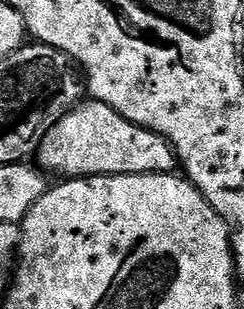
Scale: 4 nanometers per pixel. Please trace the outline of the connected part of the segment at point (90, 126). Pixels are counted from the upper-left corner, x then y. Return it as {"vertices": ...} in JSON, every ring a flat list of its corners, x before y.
{"vertices":[[92,99,60,114,50,124,37,147,35,161,46,174,58,173,61,179,110,177,124,173,171,173,179,165,177,154,165,138,123,119,111,107]]}

